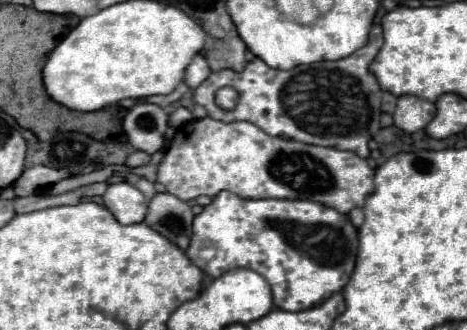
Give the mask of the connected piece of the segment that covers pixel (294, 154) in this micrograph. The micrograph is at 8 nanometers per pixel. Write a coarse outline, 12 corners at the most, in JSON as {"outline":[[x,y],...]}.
{"outline":[[211,117],[179,127],[157,181],[193,201],[373,193],[353,151]]}

